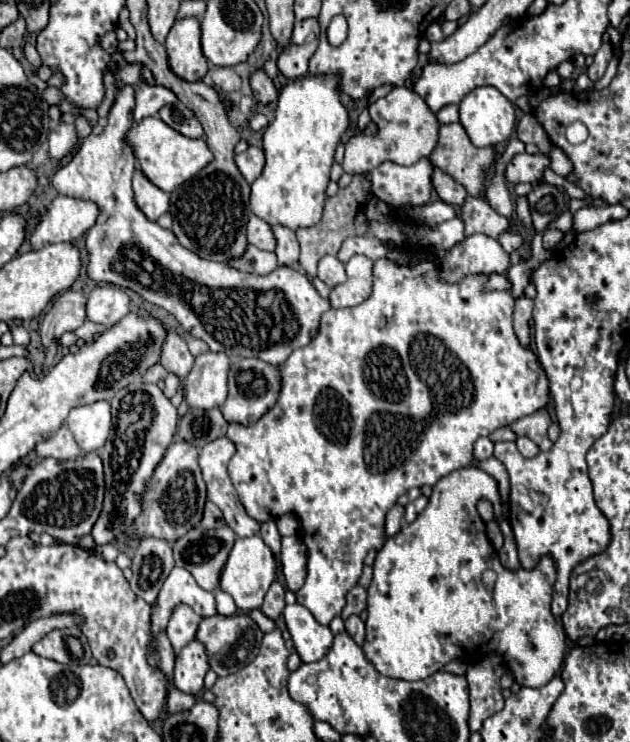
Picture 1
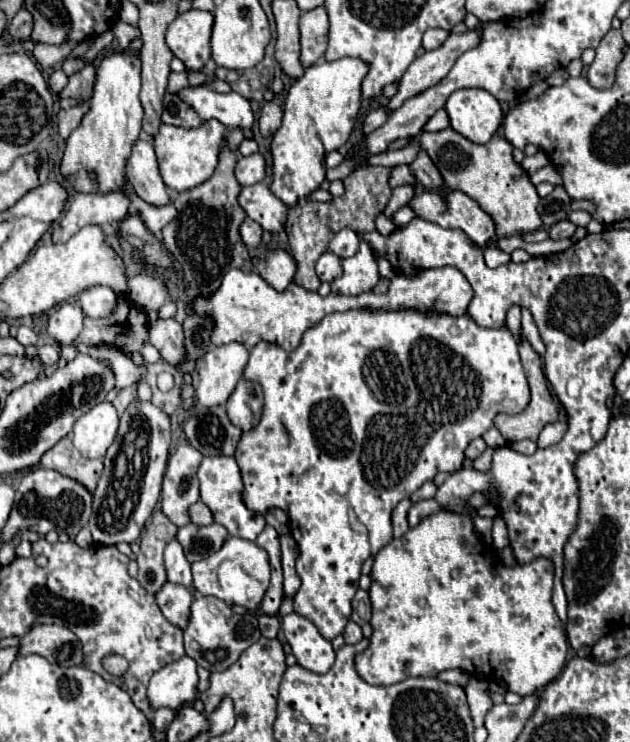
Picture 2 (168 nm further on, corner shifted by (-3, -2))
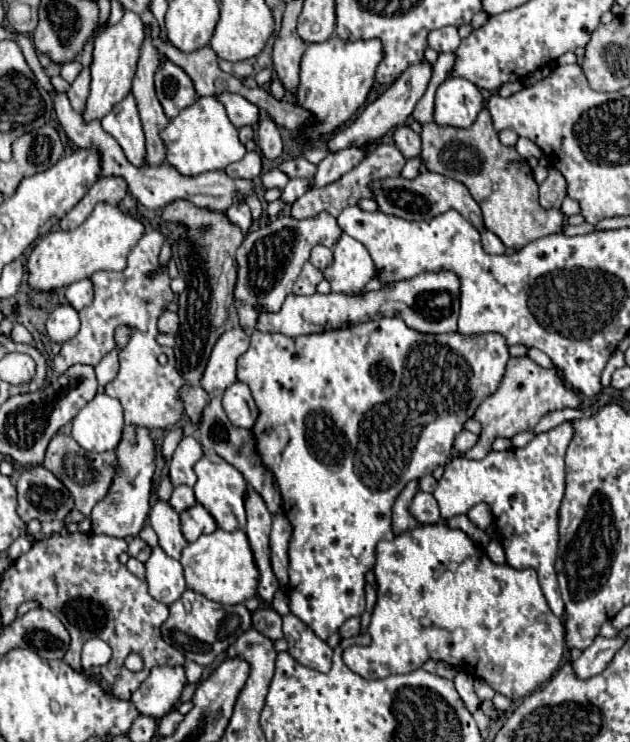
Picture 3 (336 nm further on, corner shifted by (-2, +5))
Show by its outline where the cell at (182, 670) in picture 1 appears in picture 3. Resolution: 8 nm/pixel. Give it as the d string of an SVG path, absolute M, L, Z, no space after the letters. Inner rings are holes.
M185 666L151 668L147 680L133 692L131 702L137 704L139 714L163 718L177 704L185 682Z

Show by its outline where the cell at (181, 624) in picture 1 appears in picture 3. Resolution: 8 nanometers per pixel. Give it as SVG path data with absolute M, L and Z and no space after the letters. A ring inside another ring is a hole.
M159 546L153 548L149 560L145 562L145 568L147 568L149 594L155 600L171 606L187 590L181 564L173 558L165 556L165 552Z

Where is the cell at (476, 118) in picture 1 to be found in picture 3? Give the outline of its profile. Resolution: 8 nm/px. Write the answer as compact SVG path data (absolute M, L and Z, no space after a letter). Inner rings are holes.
M447 78L435 94L435 122L455 128L469 128L485 100L475 84L465 78Z

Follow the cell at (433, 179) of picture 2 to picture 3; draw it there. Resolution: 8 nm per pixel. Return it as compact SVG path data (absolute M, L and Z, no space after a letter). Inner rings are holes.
M409 126L395 128L393 138L395 138L395 146L399 148L399 152L407 160L413 160L413 158L419 158L421 156L421 138Z

